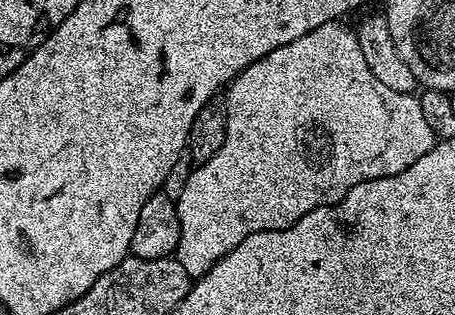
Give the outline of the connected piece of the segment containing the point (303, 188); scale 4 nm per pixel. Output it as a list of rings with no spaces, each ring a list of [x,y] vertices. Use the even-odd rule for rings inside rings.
[[[338,21],[325,23],[304,33],[304,37],[296,37],[296,41],[288,41],[288,45],[280,45],[280,49],[272,49],[272,53],[260,57],[260,61],[248,65],[248,69],[244,69],[239,75],[234,76],[225,88],[226,132],[224,133],[224,145],[220,145],[220,149],[216,149],[216,153],[211,159],[201,160],[193,168],[187,184],[184,185],[184,193],[176,202],[180,217],[180,241],[176,258],[180,261],[180,265],[184,265],[184,273],[188,273],[191,280],[206,274],[213,263],[220,261],[220,257],[224,257],[232,249],[236,249],[236,245],[240,245],[240,241],[244,241],[244,237],[261,231],[279,231],[285,227],[291,227],[308,213],[321,207],[328,207],[331,203],[338,203],[348,193],[348,189],[352,189],[364,181],[398,175],[404,169],[408,169],[408,165],[412,165],[412,161],[420,161],[420,157],[424,157],[424,153],[433,149],[436,140],[427,119],[424,118],[424,109],[420,109],[420,101],[415,101],[414,111],[408,111],[410,109],[408,98],[398,99],[396,93],[392,95],[392,89],[388,89],[388,85],[376,81],[376,73],[372,73],[372,69],[368,69],[368,61],[364,61],[364,53],[360,53],[357,34],[353,30],[342,31],[342,25]],[[394,115],[414,115],[414,155],[408,153],[406,139],[396,137]]]

